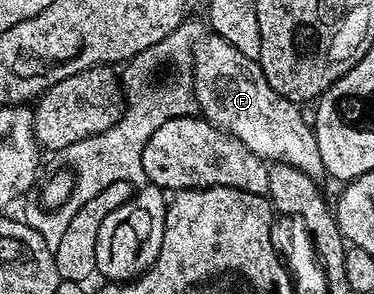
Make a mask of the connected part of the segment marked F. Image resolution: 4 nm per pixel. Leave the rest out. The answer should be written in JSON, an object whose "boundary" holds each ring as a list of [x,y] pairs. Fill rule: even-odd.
{"boundary":[[[207,35],[195,44],[192,50],[194,61],[194,85],[192,92],[196,109],[207,121],[225,133],[231,133],[248,151],[252,151],[261,161],[291,165],[316,183],[327,176],[324,163],[320,159],[311,122],[301,113],[293,101],[284,99],[264,79],[264,71],[257,61],[248,59],[232,43],[217,35]]]}

